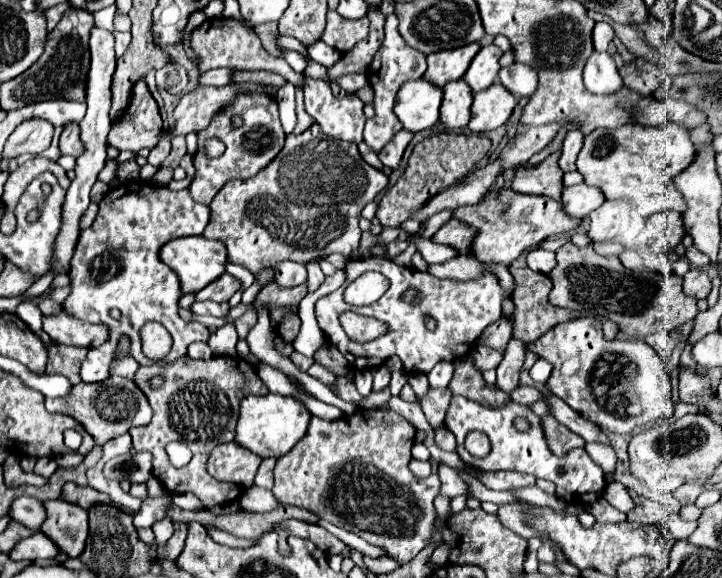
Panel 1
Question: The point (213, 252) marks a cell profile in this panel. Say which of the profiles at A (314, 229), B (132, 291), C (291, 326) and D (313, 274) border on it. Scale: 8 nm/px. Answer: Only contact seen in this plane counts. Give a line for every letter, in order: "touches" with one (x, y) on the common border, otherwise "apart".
A: touches (221, 242)
B: touches (169, 266)
C: apart
D: apart

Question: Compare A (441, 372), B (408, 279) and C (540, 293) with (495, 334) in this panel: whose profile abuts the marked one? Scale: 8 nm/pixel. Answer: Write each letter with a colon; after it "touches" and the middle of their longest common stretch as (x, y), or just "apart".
A: apart
B: touches (487, 326)
C: touches (513, 325)

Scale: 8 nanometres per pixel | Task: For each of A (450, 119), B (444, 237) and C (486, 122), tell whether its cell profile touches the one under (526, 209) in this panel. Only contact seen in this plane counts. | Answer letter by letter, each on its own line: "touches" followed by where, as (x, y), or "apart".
A: apart
B: touches (471, 226)
C: apart

